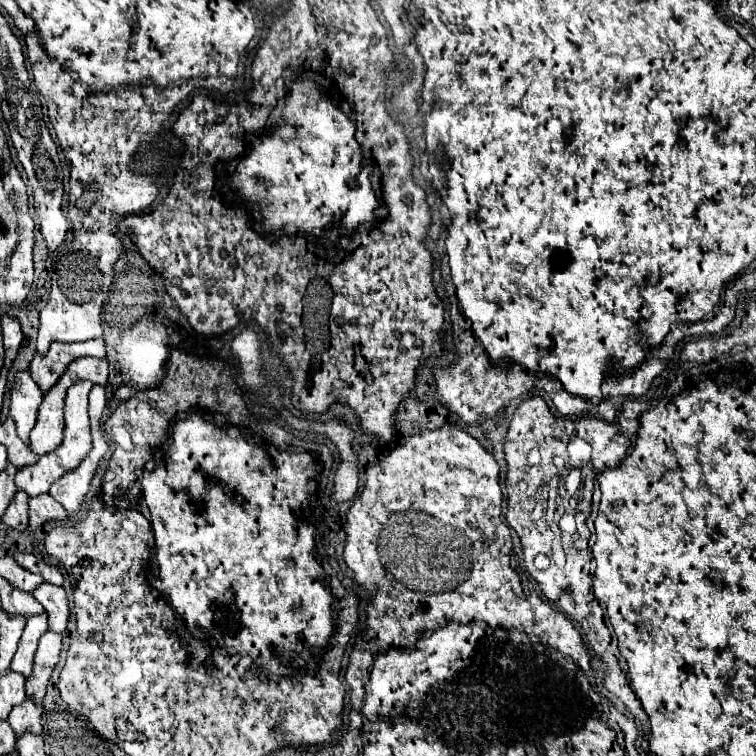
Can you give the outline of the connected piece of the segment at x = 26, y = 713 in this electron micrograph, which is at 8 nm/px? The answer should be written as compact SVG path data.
M27 698L23 704L15 706L9 714L9 724L15 730L15 736L23 736L23 732L35 732L41 734L41 714L43 706L37 704L33 698Z

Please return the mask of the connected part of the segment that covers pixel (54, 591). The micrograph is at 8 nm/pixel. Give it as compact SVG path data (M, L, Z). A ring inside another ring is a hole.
M43 582L41 586L35 588L33 596L43 604L43 608L49 614L49 630L63 634L69 622L69 602L67 602L65 590Z

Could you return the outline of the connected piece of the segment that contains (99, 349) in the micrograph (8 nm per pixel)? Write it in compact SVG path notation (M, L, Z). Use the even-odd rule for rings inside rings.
M101 338L89 340L89 342L79 342L79 344L59 344L53 342L47 354L35 354L31 360L31 376L39 384L41 392L47 392L59 376L65 372L67 364L73 362L75 358L81 356L95 356L95 358L105 358L105 344Z

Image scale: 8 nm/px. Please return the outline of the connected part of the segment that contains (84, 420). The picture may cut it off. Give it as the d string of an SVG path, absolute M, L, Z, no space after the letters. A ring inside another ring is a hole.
M79 380L75 382L69 390L67 390L67 398L65 398L65 438L61 442L59 448L55 448L53 452L41 456L33 466L25 466L17 472L15 476L15 484L19 490L27 492L29 496L39 496L49 492L49 486L63 476L65 472L73 470L89 452L91 448L91 434L89 434L89 402L87 402L87 394L91 390L91 382L89 380Z

